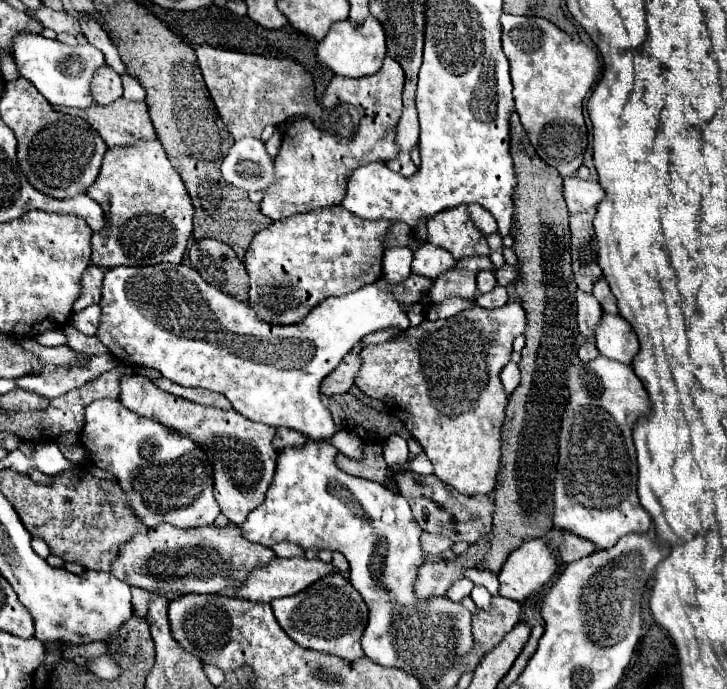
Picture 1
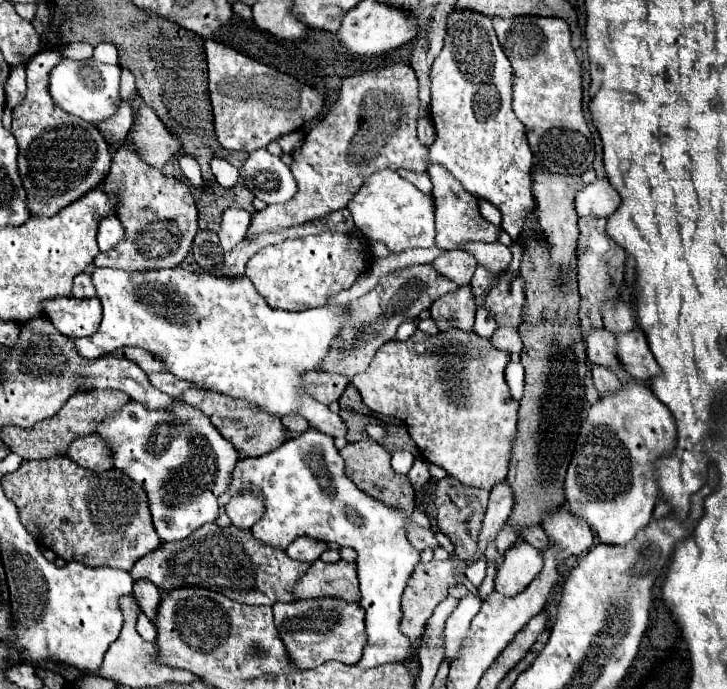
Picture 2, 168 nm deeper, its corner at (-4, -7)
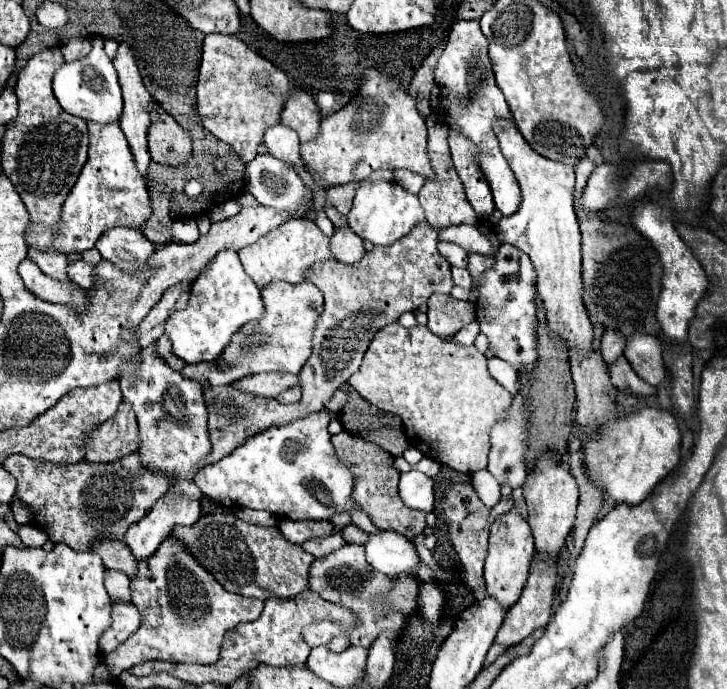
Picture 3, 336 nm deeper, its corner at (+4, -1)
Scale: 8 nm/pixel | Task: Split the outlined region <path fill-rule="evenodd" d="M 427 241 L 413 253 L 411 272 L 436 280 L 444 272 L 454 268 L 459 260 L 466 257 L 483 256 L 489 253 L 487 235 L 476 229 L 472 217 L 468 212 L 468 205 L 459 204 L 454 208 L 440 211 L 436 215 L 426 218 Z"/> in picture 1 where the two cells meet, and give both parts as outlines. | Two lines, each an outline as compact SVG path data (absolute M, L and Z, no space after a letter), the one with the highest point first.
M465 203L440 211L426 221L427 241L451 252L455 260L489 253L487 235L476 229Z
M423 242L423 246L413 253L411 272L436 280L444 272L454 268L459 260L455 260L451 252L435 246L431 242Z

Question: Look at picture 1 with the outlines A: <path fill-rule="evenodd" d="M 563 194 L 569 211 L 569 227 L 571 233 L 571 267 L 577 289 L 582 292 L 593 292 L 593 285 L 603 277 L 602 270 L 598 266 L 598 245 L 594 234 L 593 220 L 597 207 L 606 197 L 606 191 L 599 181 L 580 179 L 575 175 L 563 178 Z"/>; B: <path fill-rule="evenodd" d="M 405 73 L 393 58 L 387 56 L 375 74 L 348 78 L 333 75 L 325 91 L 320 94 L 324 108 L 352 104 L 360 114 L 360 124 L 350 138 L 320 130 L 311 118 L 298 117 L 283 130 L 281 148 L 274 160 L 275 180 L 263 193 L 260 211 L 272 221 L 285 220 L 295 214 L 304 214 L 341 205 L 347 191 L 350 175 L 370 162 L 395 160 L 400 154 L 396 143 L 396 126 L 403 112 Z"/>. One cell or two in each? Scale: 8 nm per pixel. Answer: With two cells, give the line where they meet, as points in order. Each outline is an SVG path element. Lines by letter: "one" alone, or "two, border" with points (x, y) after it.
A: two, border (596, 208), (591, 207), (569, 215)
B: one

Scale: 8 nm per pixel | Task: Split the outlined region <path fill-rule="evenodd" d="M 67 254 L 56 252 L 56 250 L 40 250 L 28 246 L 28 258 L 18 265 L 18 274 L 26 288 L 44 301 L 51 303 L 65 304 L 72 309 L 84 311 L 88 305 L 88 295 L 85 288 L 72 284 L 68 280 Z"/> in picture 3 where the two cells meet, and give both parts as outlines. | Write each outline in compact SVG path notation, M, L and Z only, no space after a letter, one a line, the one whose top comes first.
M28 246L28 258L37 267L57 281L69 281L67 276L68 259L67 254L56 252L56 250L40 250Z
M30 258L18 265L18 274L26 288L44 301L69 305L78 311L84 311L88 305L85 288L72 284L70 280L57 281L49 277Z

